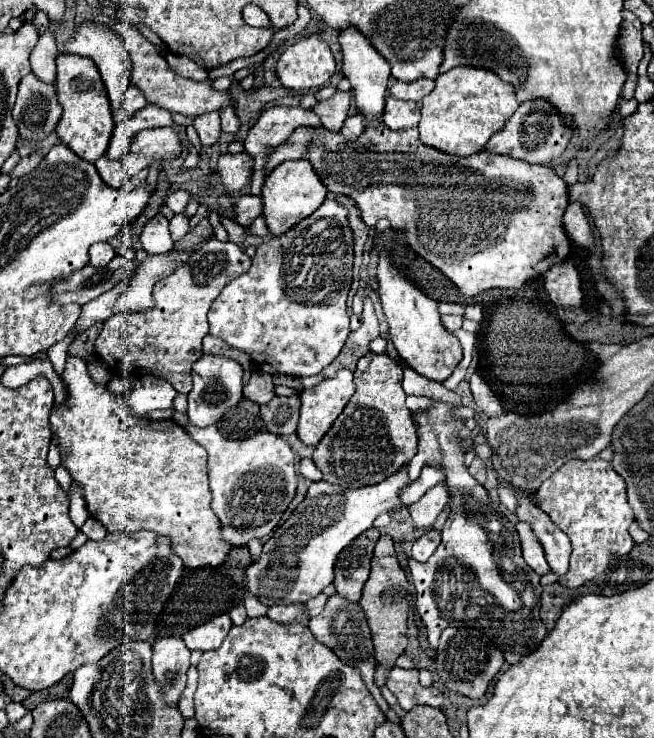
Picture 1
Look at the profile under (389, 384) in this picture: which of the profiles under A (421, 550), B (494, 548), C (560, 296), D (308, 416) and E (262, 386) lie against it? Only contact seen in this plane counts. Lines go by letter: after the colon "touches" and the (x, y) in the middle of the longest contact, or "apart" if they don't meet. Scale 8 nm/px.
A: apart
B: touches (417, 439)
C: apart
D: touches (342, 410)
E: apart

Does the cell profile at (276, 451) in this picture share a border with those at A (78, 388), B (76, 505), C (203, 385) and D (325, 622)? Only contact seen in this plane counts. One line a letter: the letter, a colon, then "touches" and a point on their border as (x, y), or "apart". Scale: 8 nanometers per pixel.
A: touches (209, 486)
B: apart
C: touches (199, 426)
D: apart

